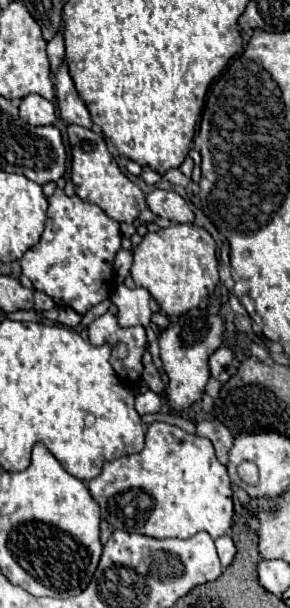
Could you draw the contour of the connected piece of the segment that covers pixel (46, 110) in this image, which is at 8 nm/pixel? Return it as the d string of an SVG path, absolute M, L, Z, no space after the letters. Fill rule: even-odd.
M29 94L21 100L19 116L31 126L47 126L55 122L55 106L39 94Z

